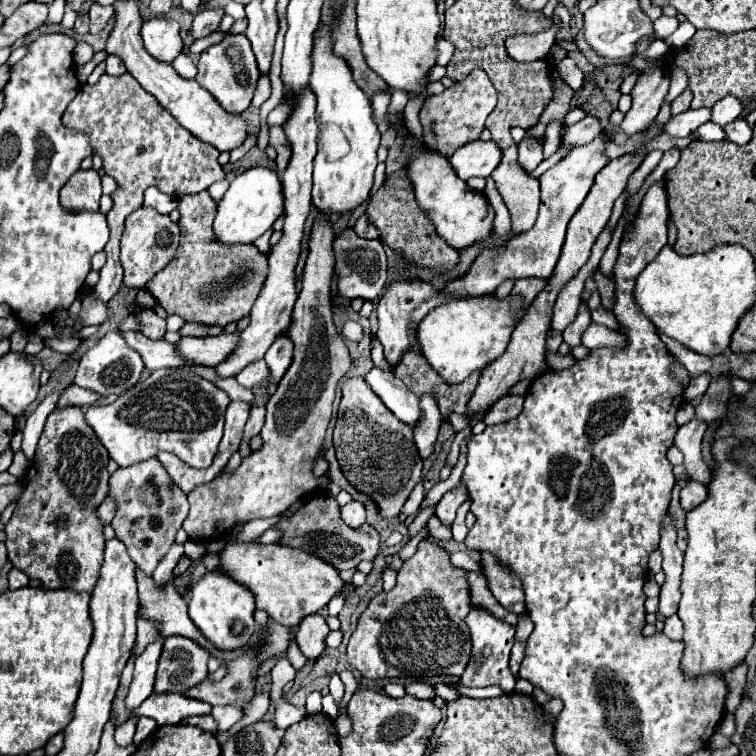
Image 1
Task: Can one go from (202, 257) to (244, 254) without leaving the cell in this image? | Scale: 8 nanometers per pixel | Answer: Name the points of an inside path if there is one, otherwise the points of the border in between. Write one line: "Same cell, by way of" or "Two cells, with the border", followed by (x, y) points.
Same cell, by way of (223, 259)

